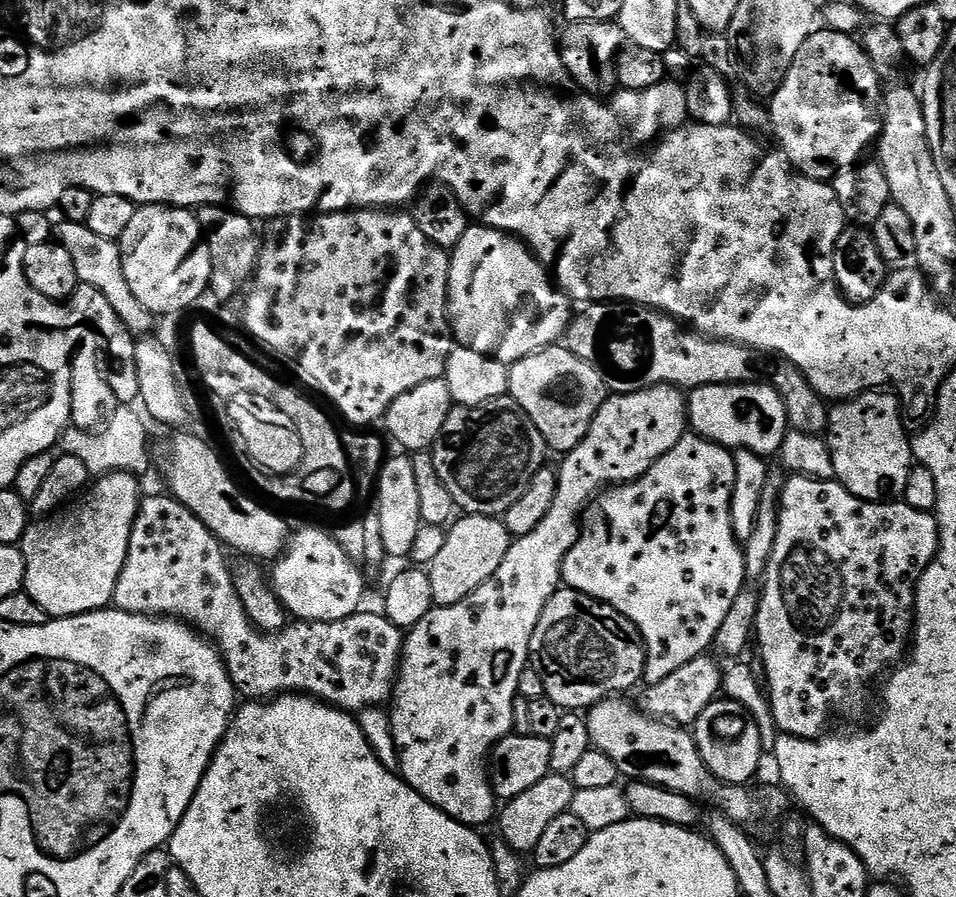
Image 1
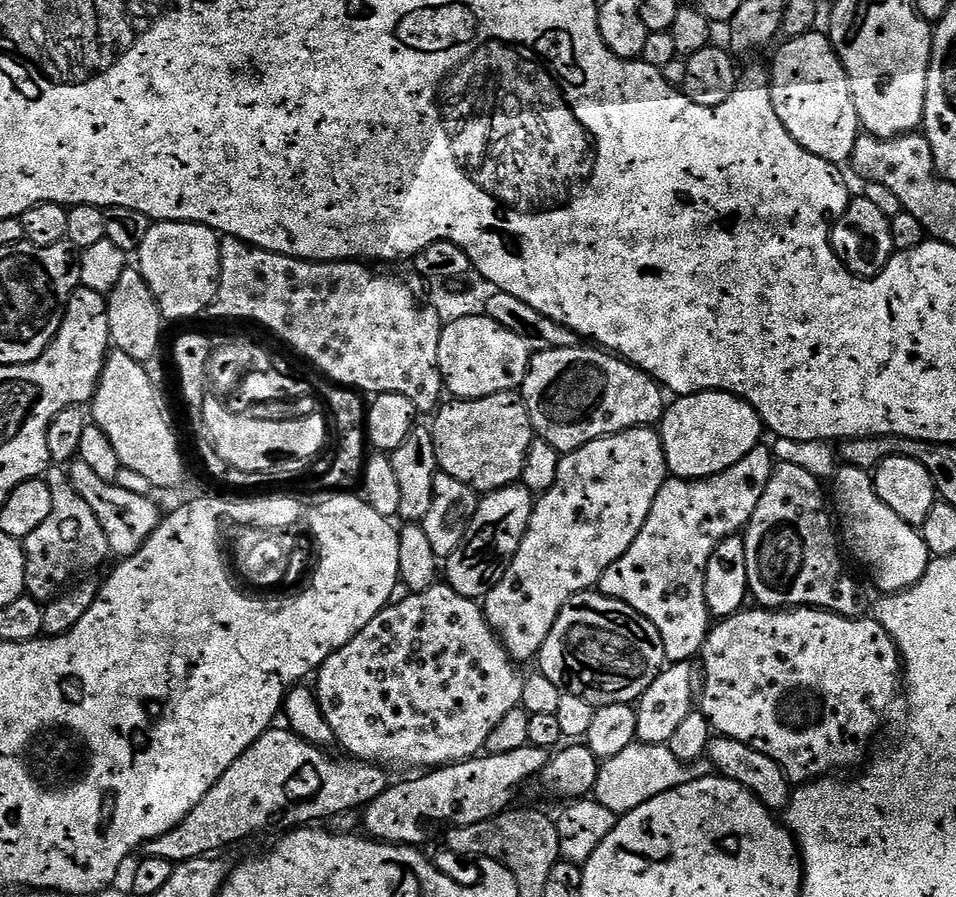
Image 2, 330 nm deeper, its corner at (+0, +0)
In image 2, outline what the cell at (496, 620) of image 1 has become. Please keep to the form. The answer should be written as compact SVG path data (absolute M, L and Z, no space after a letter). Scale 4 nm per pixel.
M652 426L647 428L631 428L625 432L615 432L612 436L603 436L594 442L586 442L586 446L561 455L560 465L558 466L558 478L554 482L554 486L550 486L550 490L543 493L535 501L532 513L530 514L528 529L518 546L518 554L514 554L512 565L506 570L502 582L498 582L498 586L494 586L494 590L490 590L490 594L485 596L482 601L484 617L488 619L488 624L492 627L492 631L500 637L500 643L503 644L511 659L523 662L523 660L530 659L531 656L532 659L539 657L541 646L546 642L546 638L550 634L558 614L568 605L570 598L574 598L579 592L595 589L599 585L604 571L614 562L618 562L618 558L622 558L622 554L626 554L626 550L630 550L634 538L638 538L638 534L654 506L654 498L658 494L658 490L664 484L668 475L668 463L664 457L664 447L660 441L660 433Z

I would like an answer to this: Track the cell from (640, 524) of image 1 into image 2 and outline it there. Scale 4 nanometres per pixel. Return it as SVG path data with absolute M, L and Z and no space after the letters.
M761 446L717 476L705 480L665 479L638 538L602 574L599 591L626 602L642 618L654 622L658 634L662 634L668 664L687 664L703 653L710 631L704 581L710 554L727 536L747 529L758 498L762 498L762 490L770 482L773 467L771 447Z

